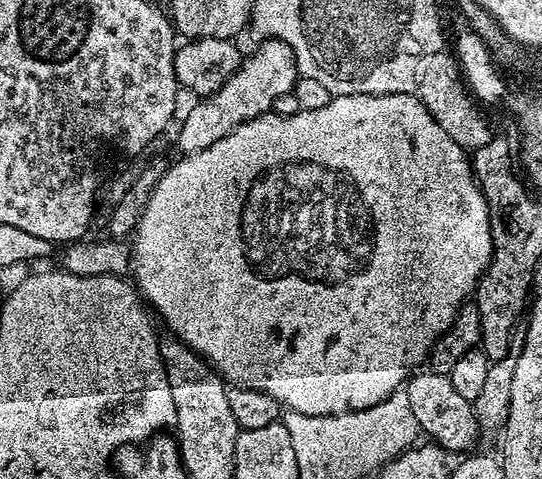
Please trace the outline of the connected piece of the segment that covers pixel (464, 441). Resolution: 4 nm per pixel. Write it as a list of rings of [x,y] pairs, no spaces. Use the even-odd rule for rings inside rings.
[[[426,369],[421,373],[411,374],[404,390],[408,397],[408,405],[412,405],[412,413],[416,413],[418,430],[423,436],[429,437],[447,453],[470,453],[477,448],[474,446],[478,443],[478,435],[480,436],[478,414],[474,412],[471,400],[456,393],[449,375],[437,375]]]

